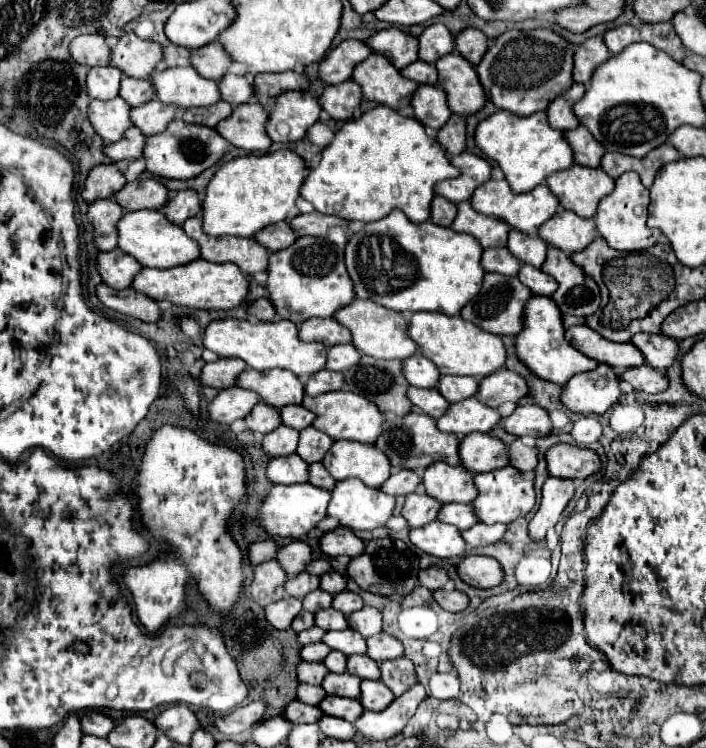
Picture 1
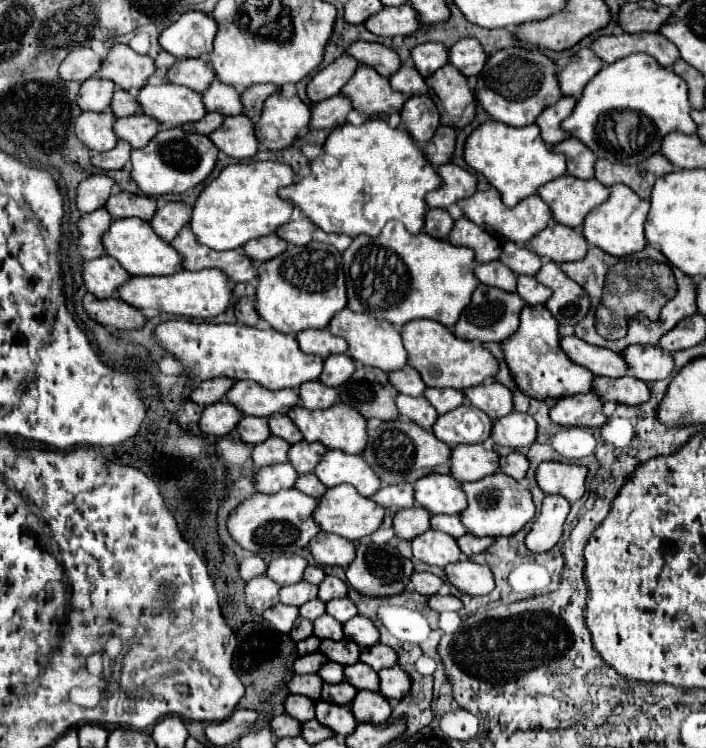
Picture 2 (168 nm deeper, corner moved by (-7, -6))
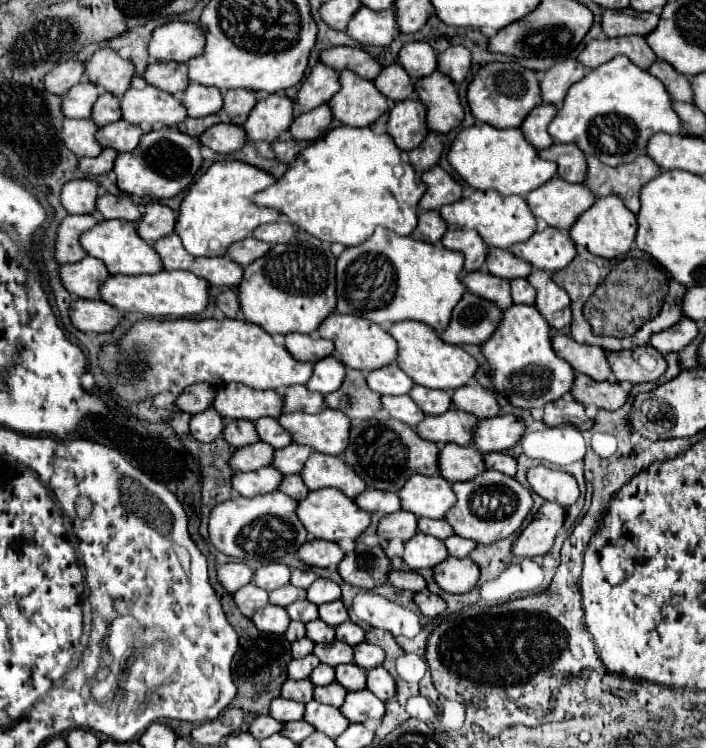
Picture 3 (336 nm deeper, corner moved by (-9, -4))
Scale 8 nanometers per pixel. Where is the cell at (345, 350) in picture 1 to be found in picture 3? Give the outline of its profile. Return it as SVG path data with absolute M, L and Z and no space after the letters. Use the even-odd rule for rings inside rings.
M326 356L314 362L314 372L312 372L312 378L306 382L306 388L312 392L330 394L340 388L344 374L346 374L346 368L342 366L342 362L336 360L334 356Z

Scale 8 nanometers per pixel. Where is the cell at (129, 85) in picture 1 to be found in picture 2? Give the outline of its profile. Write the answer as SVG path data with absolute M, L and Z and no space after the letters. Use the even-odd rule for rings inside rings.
M116 90L114 92L114 98L112 98L112 112L122 118L122 116L132 116L140 110L140 106L136 104L136 96L132 96L130 92L124 92L124 90Z

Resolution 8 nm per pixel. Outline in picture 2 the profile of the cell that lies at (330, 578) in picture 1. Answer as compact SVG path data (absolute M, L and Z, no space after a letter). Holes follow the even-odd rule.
M326 576L326 578L322 580L322 584L320 584L318 598L320 598L322 602L330 602L330 600L334 600L334 598L344 598L346 592L348 592L348 586L346 586L340 578L336 578L336 576Z

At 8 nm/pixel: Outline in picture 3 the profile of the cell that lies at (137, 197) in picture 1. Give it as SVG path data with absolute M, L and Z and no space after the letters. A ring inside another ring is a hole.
M102 194L96 202L96 210L106 218L118 218L128 222L138 222L140 212L138 206L128 196L114 196L114 194Z

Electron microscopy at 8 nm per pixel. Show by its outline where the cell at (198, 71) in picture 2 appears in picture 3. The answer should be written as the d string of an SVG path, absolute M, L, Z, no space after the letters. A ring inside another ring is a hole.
M148 62L144 70L144 80L146 84L166 90L168 94L180 96L186 86L188 86L188 76L186 76L186 66L178 62Z

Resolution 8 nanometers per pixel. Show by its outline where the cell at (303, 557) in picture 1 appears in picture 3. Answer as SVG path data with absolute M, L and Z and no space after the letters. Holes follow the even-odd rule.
M268 564L268 566L262 566L260 570L254 572L254 584L256 586L262 586L264 590L272 592L280 586L286 586L290 582L290 568L284 566L284 564Z

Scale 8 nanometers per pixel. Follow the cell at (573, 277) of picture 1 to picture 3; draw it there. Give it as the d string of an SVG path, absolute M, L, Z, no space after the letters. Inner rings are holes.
M532 270L526 280L536 290L534 306L544 316L544 320L556 330L566 328L570 324L570 320L572 320L568 294L562 288L558 288L552 282L550 274L546 274L544 270Z

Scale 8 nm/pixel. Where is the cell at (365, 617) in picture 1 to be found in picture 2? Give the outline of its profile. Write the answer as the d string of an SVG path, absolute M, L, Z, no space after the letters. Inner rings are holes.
M354 616L352 620L348 620L344 624L344 636L348 640L354 640L362 648L374 646L378 642L378 638L380 638L374 620L370 620L366 616Z

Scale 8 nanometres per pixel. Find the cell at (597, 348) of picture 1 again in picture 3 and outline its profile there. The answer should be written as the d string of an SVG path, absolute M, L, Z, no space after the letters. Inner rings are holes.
M556 334L552 338L552 348L554 352L564 358L576 372L590 376L596 382L610 380L612 372L606 360L606 352L598 346L586 346L578 344L566 334Z

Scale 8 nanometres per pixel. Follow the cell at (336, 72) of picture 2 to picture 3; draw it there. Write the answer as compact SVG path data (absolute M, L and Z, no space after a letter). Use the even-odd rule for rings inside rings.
M316 64L308 78L300 84L300 90L296 94L294 112L310 112L322 104L326 104L336 92L340 90L338 72L330 70L324 64Z

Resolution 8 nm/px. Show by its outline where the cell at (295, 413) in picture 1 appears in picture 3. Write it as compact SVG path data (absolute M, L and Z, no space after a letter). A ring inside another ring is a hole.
M258 418L258 422L254 422L254 426L256 426L260 440L270 444L272 448L284 448L284 446L292 444L290 434L274 418Z

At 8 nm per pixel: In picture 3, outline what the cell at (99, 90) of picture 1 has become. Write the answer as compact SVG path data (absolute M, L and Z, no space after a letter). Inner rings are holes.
M78 82L62 96L64 118L90 118L92 104L98 98L98 88L90 82Z

